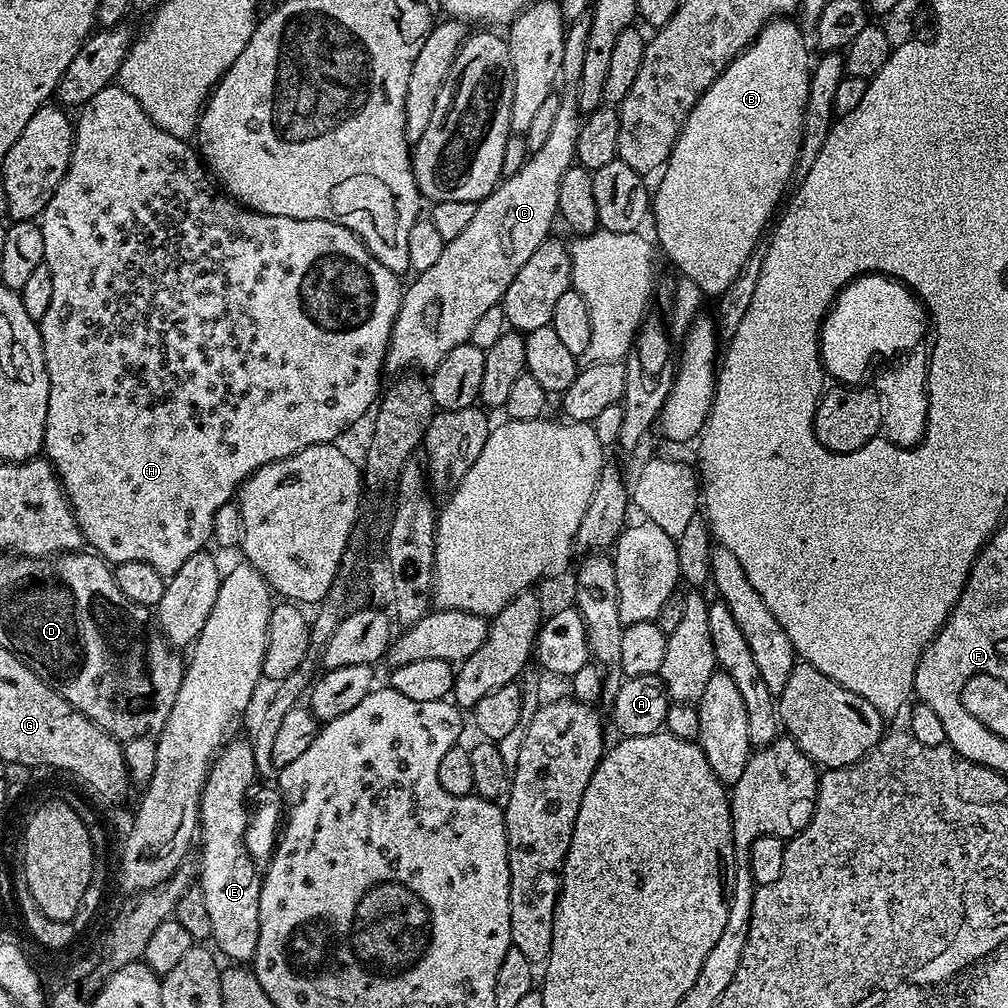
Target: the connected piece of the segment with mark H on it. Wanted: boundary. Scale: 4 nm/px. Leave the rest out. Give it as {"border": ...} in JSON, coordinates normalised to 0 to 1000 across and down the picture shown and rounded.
{"border":[[[112,81],[106,83],[101,89],[97,89],[97,93],[93,93],[93,97],[89,97],[89,101],[81,104],[77,114],[79,116],[74,116],[73,119],[71,152],[69,153],[67,168],[58,185],[58,188],[54,188],[50,200],[44,206],[38,218],[42,228],[42,240],[44,241],[44,261],[47,262],[50,272],[54,276],[54,292],[50,296],[50,304],[46,307],[44,314],[38,318],[44,358],[48,368],[48,382],[50,383],[42,448],[48,459],[55,464],[56,471],[60,473],[60,480],[63,484],[63,489],[67,491],[67,498],[71,502],[72,510],[75,511],[75,517],[86,543],[92,549],[102,552],[108,561],[114,562],[125,558],[145,558],[149,562],[153,562],[153,565],[157,565],[157,569],[161,569],[166,573],[177,566],[181,562],[181,558],[185,558],[192,549],[199,547],[205,541],[202,539],[207,539],[210,536],[210,519],[212,518],[212,510],[216,510],[216,502],[227,499],[237,489],[238,481],[241,480],[244,473],[249,472],[251,468],[268,458],[276,458],[296,446],[304,446],[304,442],[327,440],[336,438],[338,436],[336,433],[348,421],[355,420],[365,408],[365,412],[370,408],[371,402],[379,389],[377,368],[380,370],[383,365],[387,331],[391,323],[391,315],[397,307],[398,275],[394,271],[388,270],[383,264],[379,264],[379,260],[375,260],[375,256],[371,256],[371,252],[367,252],[367,248],[353,235],[352,230],[348,230],[343,224],[323,220],[322,218],[297,218],[296,216],[284,216],[283,214],[265,214],[259,210],[252,210],[249,206],[243,206],[235,199],[227,196],[208,178],[195,148],[186,138],[169,133],[157,126],[143,112],[138,101],[129,93],[125,93],[125,89],[120,87],[118,82]]]}

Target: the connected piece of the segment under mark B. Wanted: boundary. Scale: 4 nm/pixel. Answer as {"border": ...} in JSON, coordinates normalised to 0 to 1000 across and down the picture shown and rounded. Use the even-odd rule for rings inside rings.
{"border":[[[782,18],[767,20],[764,24],[759,24],[758,28],[750,36],[750,41],[743,48],[732,53],[720,65],[720,69],[707,81],[696,93],[696,97],[685,109],[681,121],[677,125],[675,135],[671,138],[671,144],[666,153],[663,154],[663,162],[658,168],[659,176],[655,179],[655,184],[649,187],[649,193],[645,198],[645,214],[649,219],[651,217],[650,241],[667,257],[667,262],[676,271],[678,277],[688,280],[694,285],[695,291],[706,293],[706,296],[713,295],[724,284],[732,272],[740,264],[746,249],[755,241],[754,233],[763,225],[767,217],[766,209],[770,205],[775,205],[774,197],[778,194],[778,189],[782,187],[782,182],[788,179],[790,169],[790,158],[794,156],[794,142],[796,141],[796,113],[800,105],[800,97],[804,89],[804,60],[802,63],[802,48],[798,45],[799,33],[793,23],[787,22]]]}

